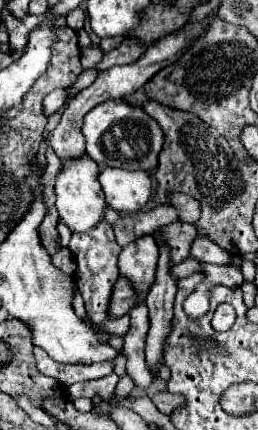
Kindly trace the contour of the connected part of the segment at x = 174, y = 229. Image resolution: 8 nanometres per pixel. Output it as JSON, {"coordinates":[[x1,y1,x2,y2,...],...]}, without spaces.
{"coordinates":[[176,221,176,223,170,223,170,225,162,227,162,233,164,233,166,241,172,247,172,263,176,265,176,263,184,261,190,255,190,247,192,247,192,243,196,239,194,223]]}

